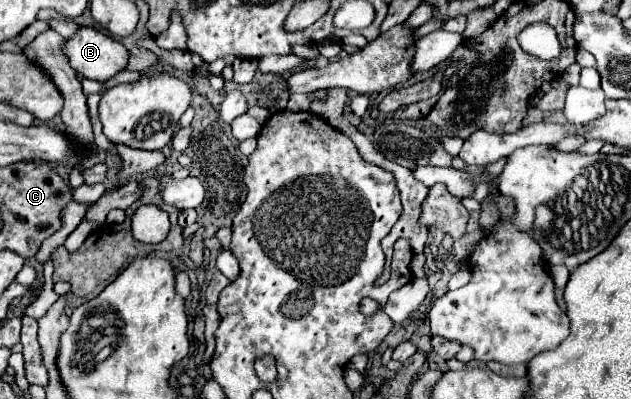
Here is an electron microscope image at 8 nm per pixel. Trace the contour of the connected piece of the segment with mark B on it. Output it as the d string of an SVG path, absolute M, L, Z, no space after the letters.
M80 26L60 50L78 74L92 80L108 80L128 62L128 50L92 26Z

